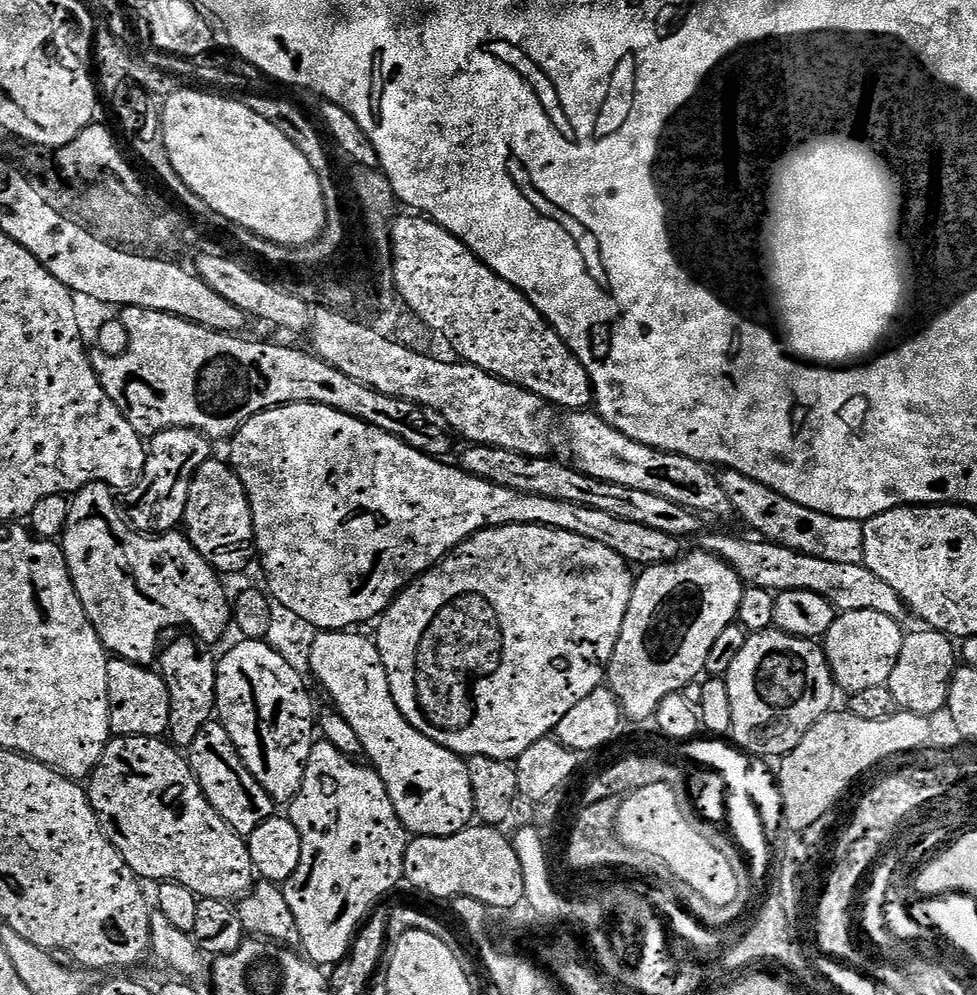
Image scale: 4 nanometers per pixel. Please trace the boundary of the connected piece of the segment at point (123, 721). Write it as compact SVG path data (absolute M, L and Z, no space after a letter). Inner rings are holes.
M112 658L108 661L108 701L113 737L163 737L170 726L170 690L155 667Z

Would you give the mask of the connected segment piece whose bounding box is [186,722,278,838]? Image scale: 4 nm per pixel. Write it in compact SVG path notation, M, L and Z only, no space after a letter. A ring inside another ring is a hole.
M213 722L202 726L202 734L194 738L192 747L187 749L186 759L192 768L192 773L198 778L210 806L218 810L223 818L235 832L242 837L248 837L262 822L266 822L271 816L277 815L278 805L276 801L262 790L258 778L246 770L234 742L230 742L230 734L219 722Z

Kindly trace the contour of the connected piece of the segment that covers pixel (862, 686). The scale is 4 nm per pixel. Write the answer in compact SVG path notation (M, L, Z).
M850 610L837 615L834 626L822 637L822 647L832 677L836 679L837 689L845 693L867 690L874 686L887 684L890 670L894 670L894 662L898 662L898 654L902 654L902 642L906 633L894 622L894 618L886 618L886 614L878 614L878 610Z

